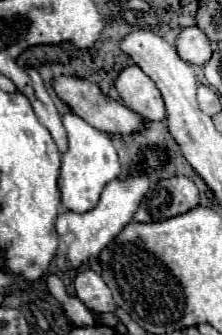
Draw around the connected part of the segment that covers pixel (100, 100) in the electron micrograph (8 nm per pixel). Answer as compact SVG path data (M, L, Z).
M58 77L54 79L54 91L56 95L74 111L78 113L84 121L88 121L92 127L104 131L104 133L120 133L120 135L132 135L136 131L144 131L148 127L148 121L140 115L134 113L132 109L128 109L126 105L110 99L108 95L104 95L98 85L86 81L86 79L78 79L78 77Z

